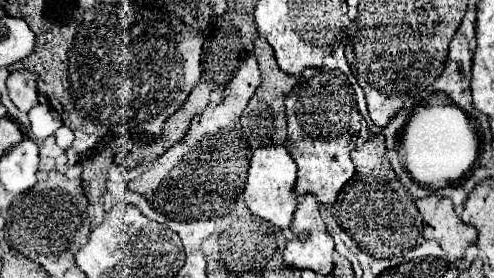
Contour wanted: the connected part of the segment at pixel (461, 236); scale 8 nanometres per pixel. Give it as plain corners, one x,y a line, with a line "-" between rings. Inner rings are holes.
428,195
418,199
416,207
424,217
424,237
438,241
446,257
462,259
464,251
476,243
476,229
456,215
448,197

